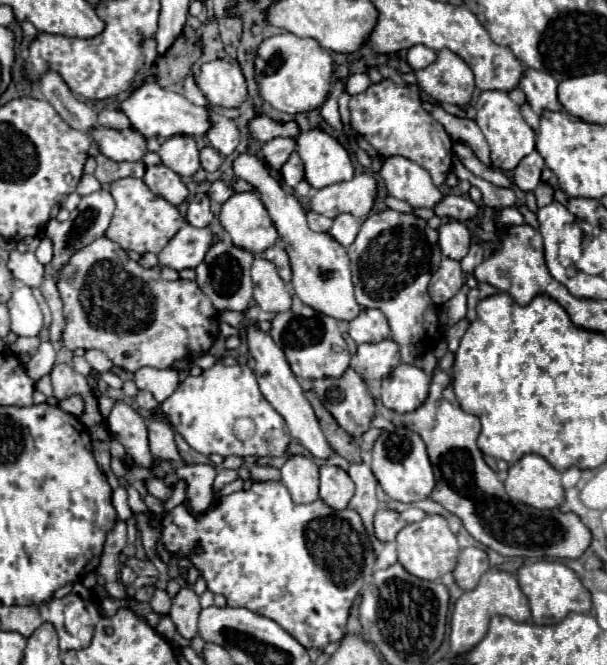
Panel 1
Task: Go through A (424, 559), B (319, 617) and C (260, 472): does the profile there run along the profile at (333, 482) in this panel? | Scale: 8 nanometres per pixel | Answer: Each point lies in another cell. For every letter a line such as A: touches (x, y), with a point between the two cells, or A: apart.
A: apart
B: touches (331, 507)
C: apart

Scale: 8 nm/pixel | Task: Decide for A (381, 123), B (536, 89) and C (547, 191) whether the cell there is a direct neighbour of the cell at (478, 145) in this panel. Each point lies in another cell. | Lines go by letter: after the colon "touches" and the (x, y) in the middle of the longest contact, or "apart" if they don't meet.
A: touches (443, 127)
B: apart
C: apart

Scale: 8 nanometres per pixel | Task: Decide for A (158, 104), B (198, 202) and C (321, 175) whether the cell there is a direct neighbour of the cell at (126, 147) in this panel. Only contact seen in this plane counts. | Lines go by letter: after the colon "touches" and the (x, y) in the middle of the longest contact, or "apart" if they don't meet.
A: touches (139, 132)
B: apart
C: apart

